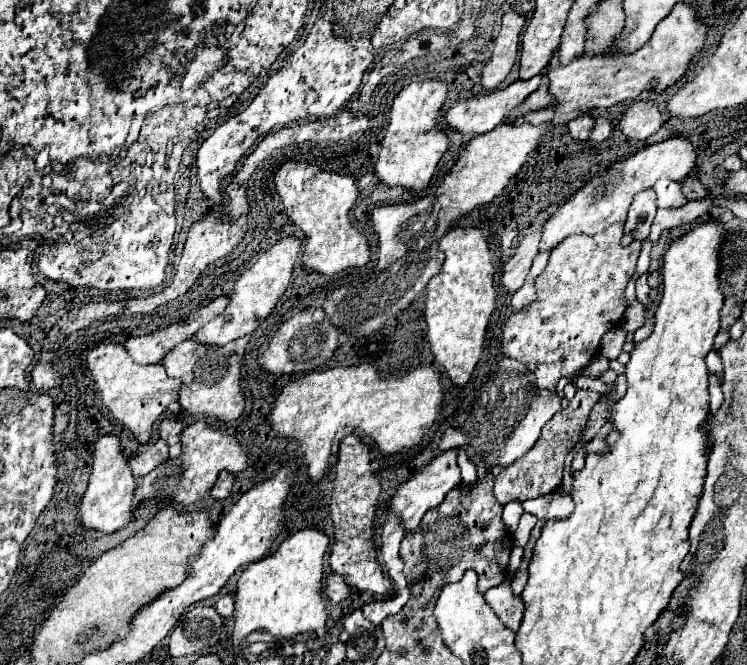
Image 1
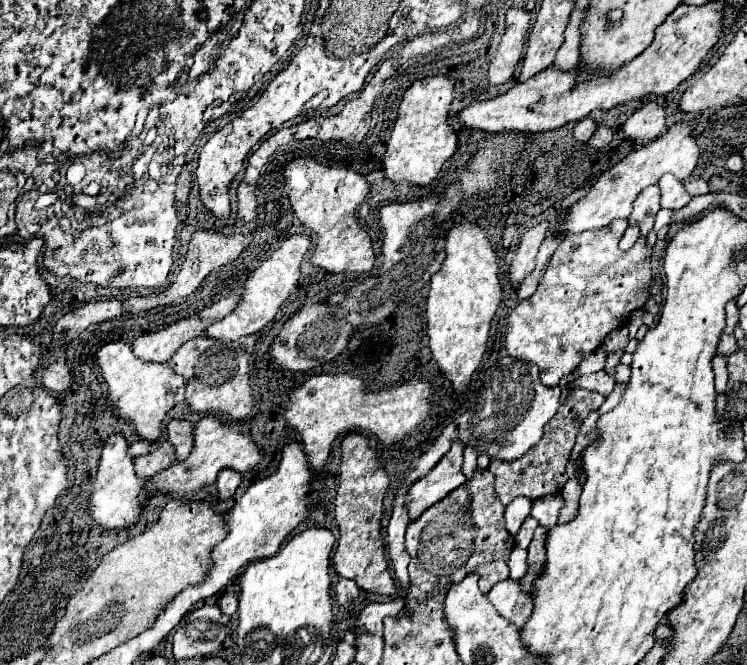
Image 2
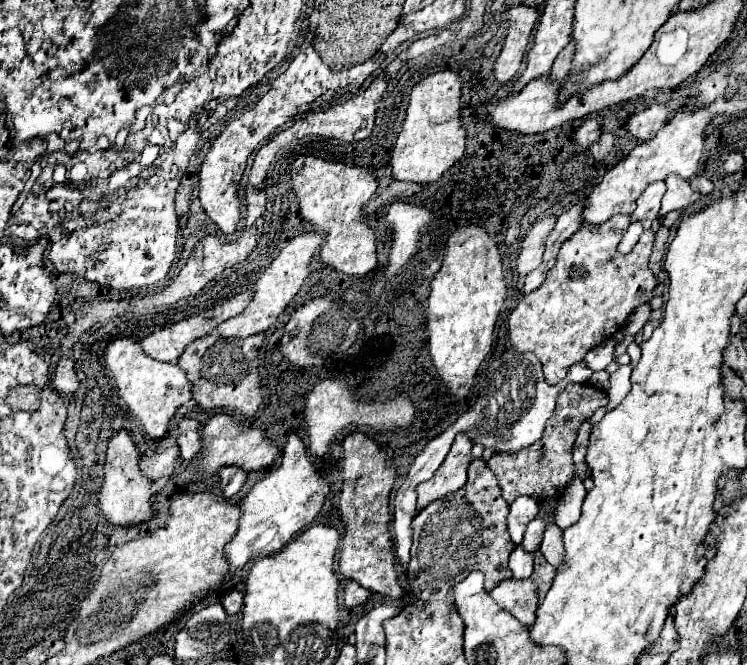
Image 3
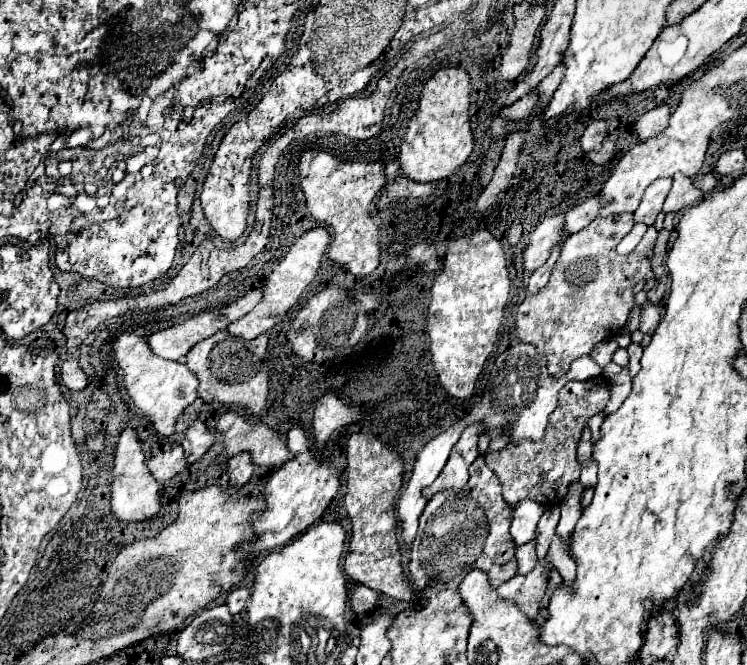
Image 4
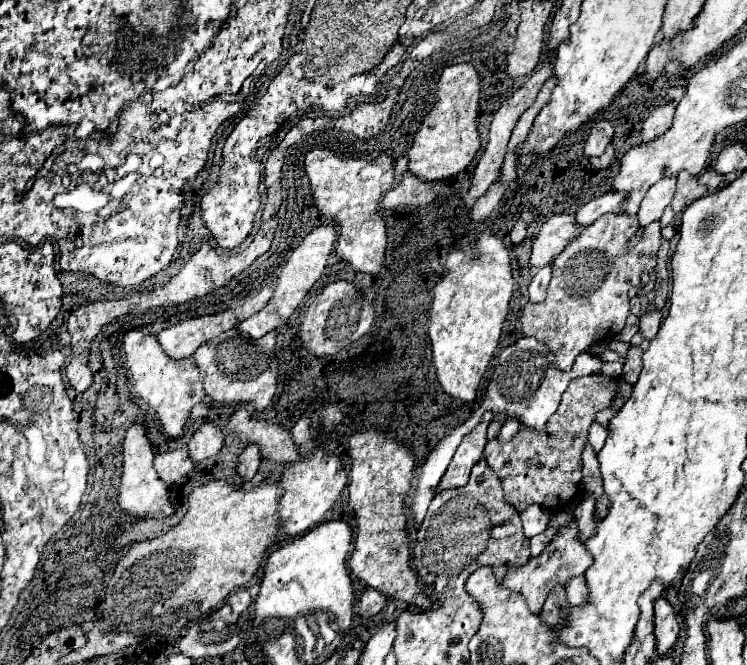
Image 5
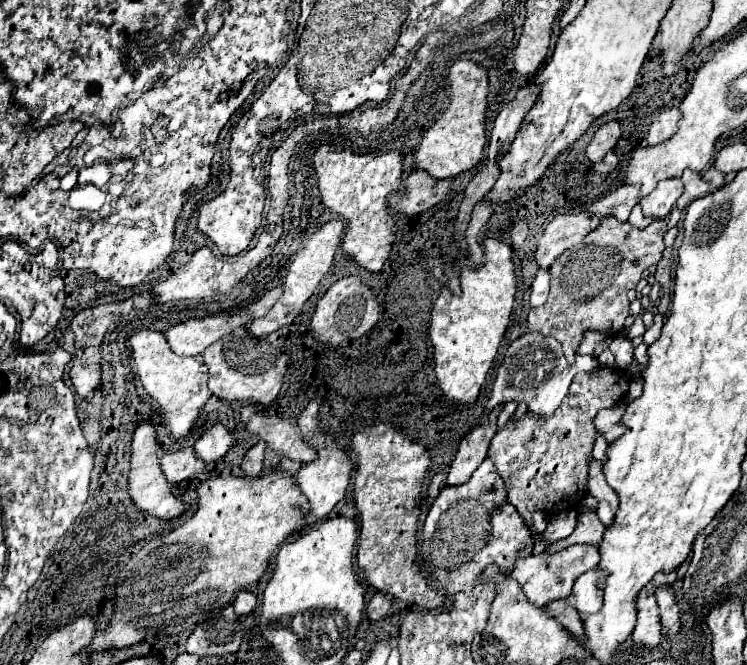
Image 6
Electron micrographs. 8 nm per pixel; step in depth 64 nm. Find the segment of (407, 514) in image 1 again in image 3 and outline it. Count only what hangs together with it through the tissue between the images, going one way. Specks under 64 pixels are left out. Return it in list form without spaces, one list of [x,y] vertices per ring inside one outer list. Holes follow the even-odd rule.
[[[458,434],[444,464],[436,470],[436,476],[432,476],[432,480],[426,480],[424,484],[418,484],[418,512],[426,508],[430,502],[444,498],[466,484],[466,468],[472,460],[470,450],[472,442],[468,440],[468,436]]]

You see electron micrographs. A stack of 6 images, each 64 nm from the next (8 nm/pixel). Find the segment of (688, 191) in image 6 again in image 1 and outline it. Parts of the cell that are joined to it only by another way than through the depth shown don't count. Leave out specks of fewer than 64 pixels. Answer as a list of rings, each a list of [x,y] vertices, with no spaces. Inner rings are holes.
[[[660,178],[652,190],[656,192],[656,204],[658,208],[680,208],[686,204],[684,196],[682,196],[682,190],[680,190],[680,182],[674,182],[670,178]]]

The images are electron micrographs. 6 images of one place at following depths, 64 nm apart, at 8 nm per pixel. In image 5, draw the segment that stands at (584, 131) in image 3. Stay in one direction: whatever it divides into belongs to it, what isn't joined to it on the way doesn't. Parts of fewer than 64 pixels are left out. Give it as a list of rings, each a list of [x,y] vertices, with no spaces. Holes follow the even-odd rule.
[[[598,120],[592,124],[592,130],[584,142],[584,154],[586,156],[600,156],[604,154],[606,144],[612,140],[614,136],[614,128],[612,122],[608,120]]]

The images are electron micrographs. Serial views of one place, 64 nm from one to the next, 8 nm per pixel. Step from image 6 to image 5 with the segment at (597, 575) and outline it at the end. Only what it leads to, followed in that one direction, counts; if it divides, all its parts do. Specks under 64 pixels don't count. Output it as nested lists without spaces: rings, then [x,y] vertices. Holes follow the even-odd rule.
[[[583,575],[570,578],[568,582],[566,582],[566,596],[568,596],[568,602],[570,604],[580,604],[580,602],[584,602],[584,592],[586,592],[586,581]]]

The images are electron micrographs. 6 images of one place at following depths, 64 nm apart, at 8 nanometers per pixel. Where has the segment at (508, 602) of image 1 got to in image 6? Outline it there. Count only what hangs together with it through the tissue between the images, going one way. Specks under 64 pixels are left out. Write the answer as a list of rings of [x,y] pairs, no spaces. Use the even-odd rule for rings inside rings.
[[[574,544],[574,546],[568,546],[568,548],[552,552],[552,554],[542,552],[538,556],[528,556],[524,560],[518,560],[514,570],[510,572],[510,578],[514,578],[520,584],[522,592],[528,598],[528,602],[540,608],[540,606],[544,606],[546,602],[550,602],[554,598],[568,598],[574,580],[580,574],[592,570],[598,562],[600,562],[600,554],[598,554],[596,546]]]

